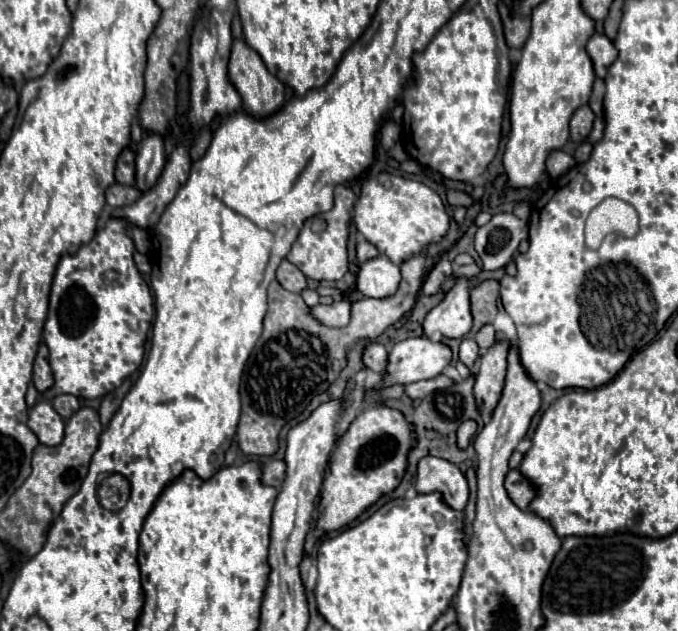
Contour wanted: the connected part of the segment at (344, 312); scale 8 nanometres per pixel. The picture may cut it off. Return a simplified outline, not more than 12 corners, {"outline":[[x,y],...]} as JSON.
{"outline":[[348,299],[314,305],[314,317],[328,327],[346,327],[352,317]]}

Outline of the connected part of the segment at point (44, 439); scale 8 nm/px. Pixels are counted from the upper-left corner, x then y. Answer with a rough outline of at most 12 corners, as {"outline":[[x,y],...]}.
{"outline":[[50,403],[30,411],[28,427],[42,445],[64,439],[64,419]]}

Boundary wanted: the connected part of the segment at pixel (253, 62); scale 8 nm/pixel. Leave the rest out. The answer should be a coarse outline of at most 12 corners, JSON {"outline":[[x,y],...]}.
{"outline":[[244,39],[232,45],[228,75],[254,117],[284,105],[286,85]]}

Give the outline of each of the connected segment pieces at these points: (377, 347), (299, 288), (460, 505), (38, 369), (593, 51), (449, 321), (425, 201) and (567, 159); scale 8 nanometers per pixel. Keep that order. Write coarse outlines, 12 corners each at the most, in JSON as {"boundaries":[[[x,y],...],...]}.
{"boundaries":[[[370,343],[364,363],[378,375],[388,367],[388,351],[380,343]],[[282,261],[276,279],[292,293],[302,293],[308,281],[296,265]],[[440,457],[418,463],[418,493],[442,491],[464,511],[468,481],[458,465]],[[40,345],[32,377],[38,393],[52,387],[48,349]],[[594,33],[586,51],[594,73],[604,79],[618,57],[606,35]],[[460,279],[424,321],[424,333],[464,337],[472,327]],[[364,181],[354,225],[392,263],[448,235],[424,183]],[[552,151],[546,159],[550,179],[562,177],[576,161],[564,151]]]}

